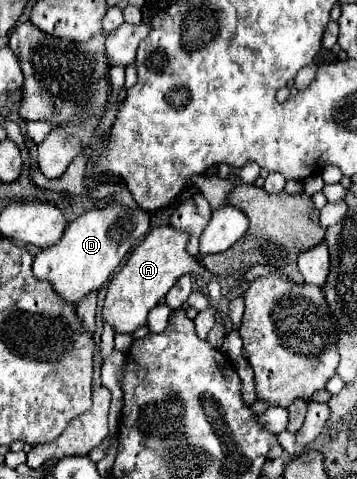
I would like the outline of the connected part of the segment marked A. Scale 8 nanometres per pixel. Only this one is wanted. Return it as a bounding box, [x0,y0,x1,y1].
[102,225,198,333]

